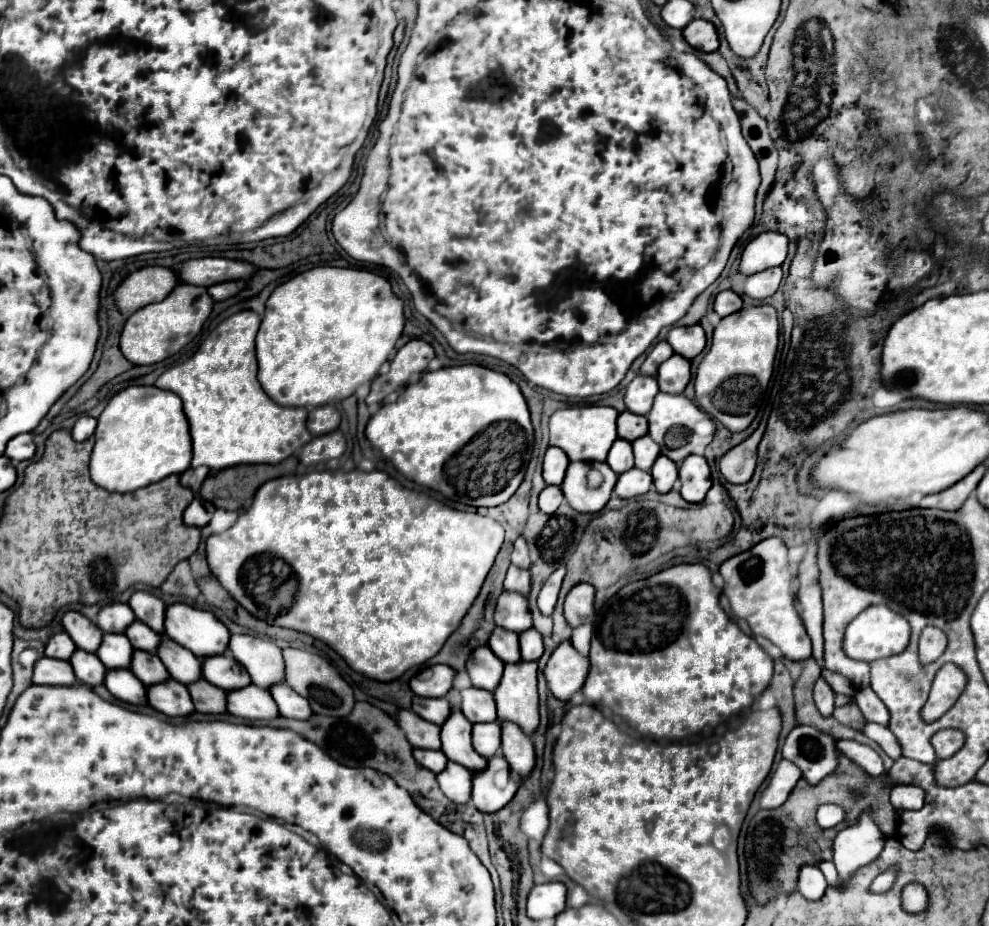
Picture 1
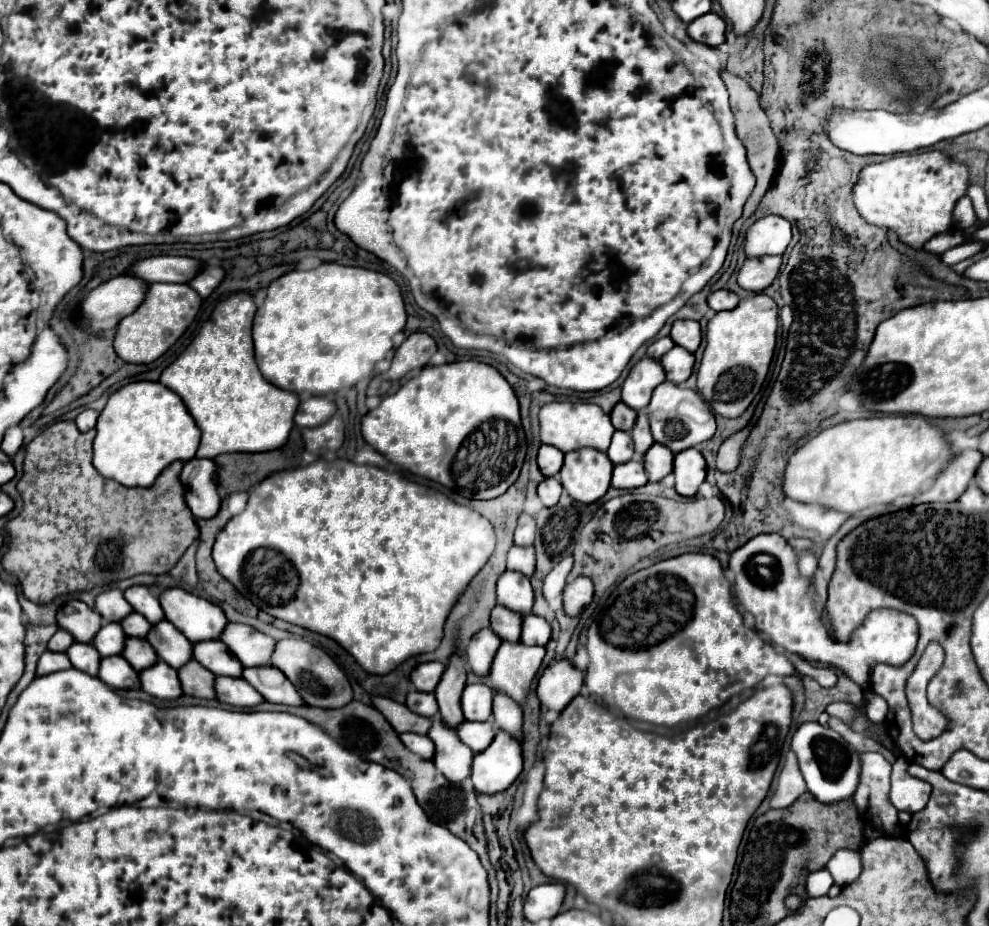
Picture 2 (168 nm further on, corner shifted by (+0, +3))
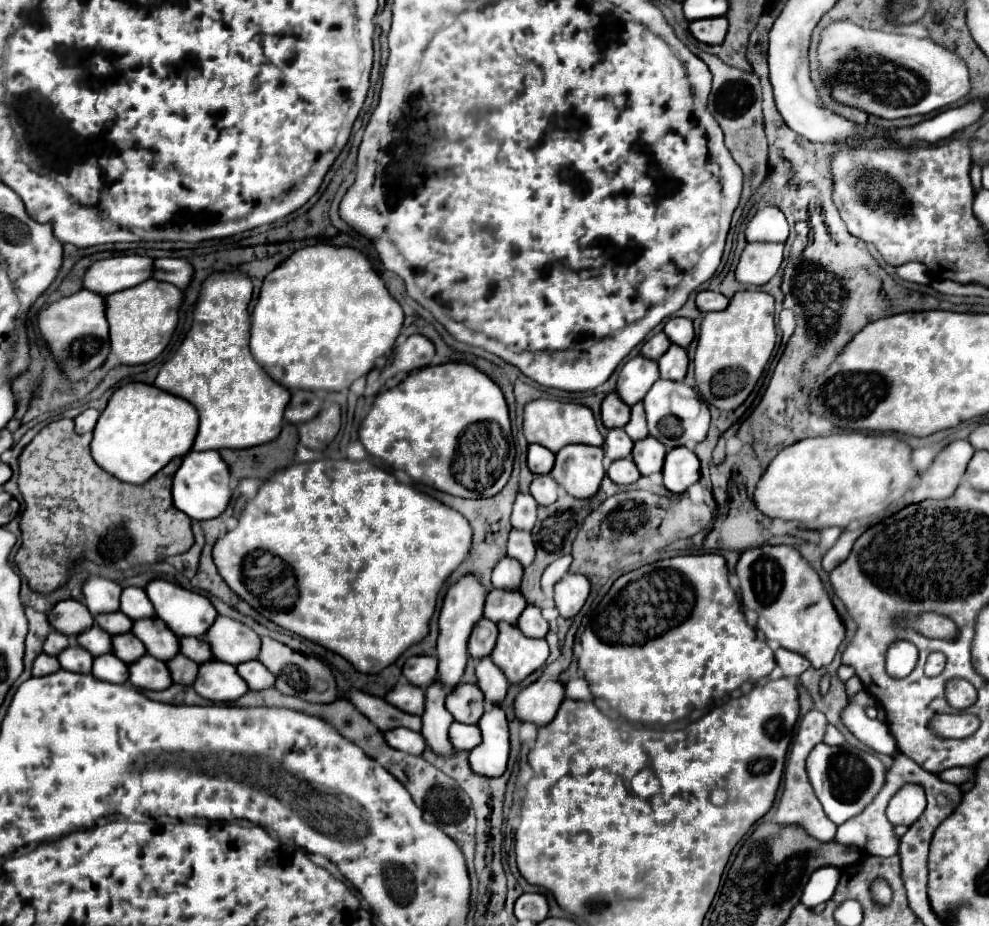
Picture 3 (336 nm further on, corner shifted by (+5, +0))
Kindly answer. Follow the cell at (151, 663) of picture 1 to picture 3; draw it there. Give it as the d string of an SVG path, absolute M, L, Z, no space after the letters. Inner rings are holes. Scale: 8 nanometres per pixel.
M125 632L119 636L111 636L113 642L113 654L123 660L125 664L135 662L139 656L143 656L147 650L143 648L141 640L137 640L137 636L133 632Z

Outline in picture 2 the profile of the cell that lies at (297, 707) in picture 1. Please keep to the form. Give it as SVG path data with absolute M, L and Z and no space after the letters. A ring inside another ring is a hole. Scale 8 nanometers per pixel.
M252 667L244 669L242 677L270 703L282 703L290 707L300 707L300 695L296 693L294 685L280 673L276 667Z

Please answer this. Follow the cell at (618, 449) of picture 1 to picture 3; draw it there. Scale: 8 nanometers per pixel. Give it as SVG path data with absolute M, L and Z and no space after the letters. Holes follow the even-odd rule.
M613 428L609 430L607 438L605 438L605 456L609 460L619 460L619 458L627 458L631 456L631 448L633 448L633 440L627 436L627 432L623 428Z

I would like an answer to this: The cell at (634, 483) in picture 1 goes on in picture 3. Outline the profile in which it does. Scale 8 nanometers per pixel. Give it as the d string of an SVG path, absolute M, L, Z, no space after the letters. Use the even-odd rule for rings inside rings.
M623 458L623 460L615 460L611 462L609 470L607 470L609 478L615 482L615 484L621 484L621 486L627 486L627 484L633 484L639 480L639 470L637 470L637 464L633 462L633 458Z

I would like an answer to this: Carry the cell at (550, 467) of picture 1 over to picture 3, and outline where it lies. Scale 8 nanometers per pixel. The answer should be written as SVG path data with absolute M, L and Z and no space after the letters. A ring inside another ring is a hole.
M529 444L529 454L527 454L529 470L533 474L549 474L555 462L555 454L539 444Z

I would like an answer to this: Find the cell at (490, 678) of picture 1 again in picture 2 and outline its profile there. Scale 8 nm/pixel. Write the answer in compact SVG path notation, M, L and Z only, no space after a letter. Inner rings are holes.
M482 629L470 639L464 653L466 653L466 661L468 661L470 669L474 671L474 675L484 677L490 673L490 665L494 661L494 655L496 655L500 643L502 641L492 633L492 629Z

